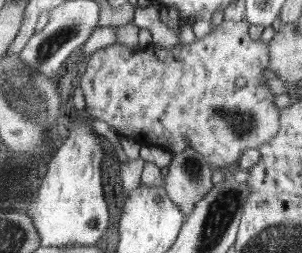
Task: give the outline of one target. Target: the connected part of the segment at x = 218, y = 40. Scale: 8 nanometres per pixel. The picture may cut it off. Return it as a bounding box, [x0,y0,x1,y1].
[80,18,280,169]

